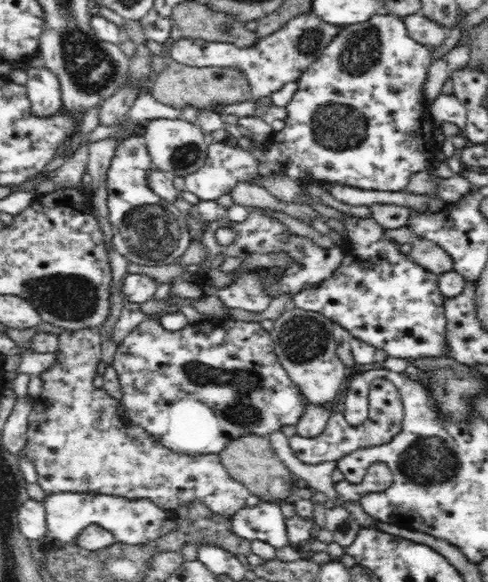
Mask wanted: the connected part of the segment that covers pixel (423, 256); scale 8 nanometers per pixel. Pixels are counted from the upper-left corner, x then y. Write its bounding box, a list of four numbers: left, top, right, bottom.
[387,226,454,274]

